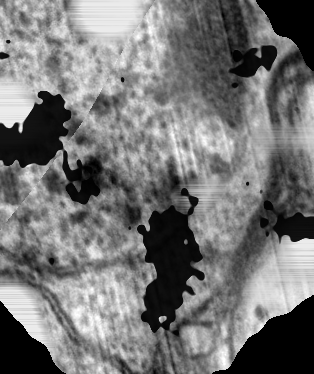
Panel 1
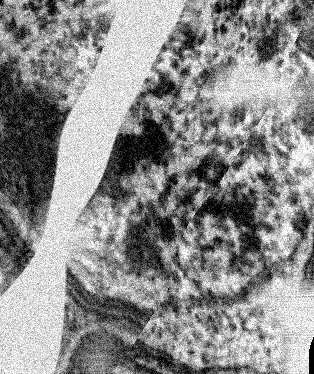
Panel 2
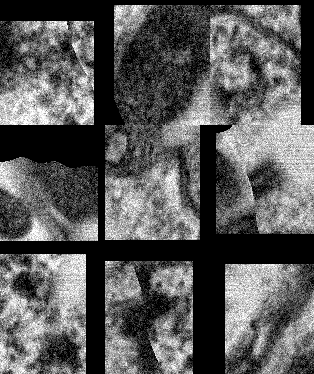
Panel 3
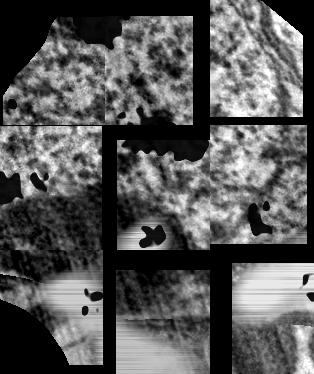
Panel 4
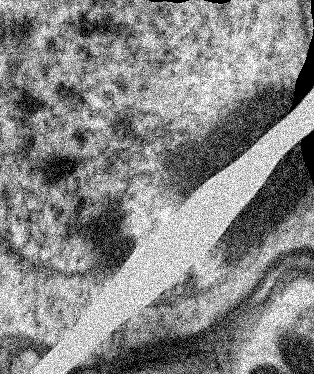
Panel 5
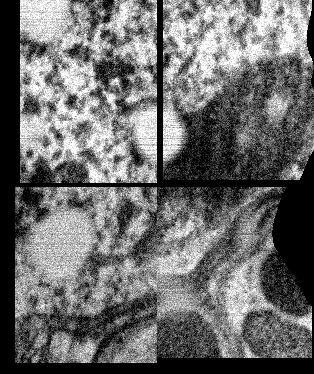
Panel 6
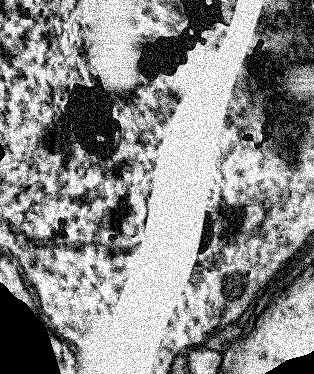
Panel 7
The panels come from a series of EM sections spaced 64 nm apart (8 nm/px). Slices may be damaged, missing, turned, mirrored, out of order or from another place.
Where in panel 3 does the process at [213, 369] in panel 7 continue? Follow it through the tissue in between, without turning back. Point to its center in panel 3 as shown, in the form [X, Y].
[117, 146]

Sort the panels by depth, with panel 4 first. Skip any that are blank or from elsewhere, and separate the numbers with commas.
4, 6, 2, 3, 5, 1, 7

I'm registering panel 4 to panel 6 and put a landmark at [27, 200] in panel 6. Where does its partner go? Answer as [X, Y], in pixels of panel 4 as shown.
[256, 108]

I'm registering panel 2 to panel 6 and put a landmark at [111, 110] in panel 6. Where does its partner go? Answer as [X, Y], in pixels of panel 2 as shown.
[196, 117]

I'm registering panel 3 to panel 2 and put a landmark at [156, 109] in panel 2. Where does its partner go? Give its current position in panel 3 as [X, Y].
[62, 97]

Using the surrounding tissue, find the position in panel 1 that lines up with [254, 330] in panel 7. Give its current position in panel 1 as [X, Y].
[249, 293]

